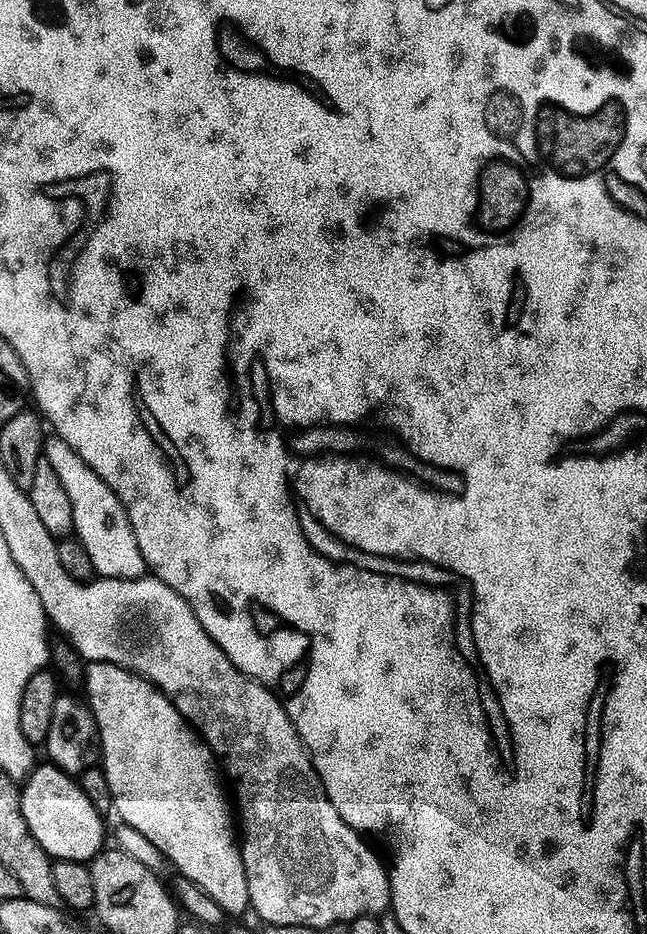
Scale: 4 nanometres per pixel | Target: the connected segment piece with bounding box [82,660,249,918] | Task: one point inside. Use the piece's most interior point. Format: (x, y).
(163, 781)

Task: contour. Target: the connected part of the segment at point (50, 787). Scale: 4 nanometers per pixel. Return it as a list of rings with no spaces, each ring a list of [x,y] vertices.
[[[40,762],[33,767],[20,788],[22,818],[30,826],[30,834],[38,838],[38,846],[58,860],[91,861],[105,847],[105,817],[86,798],[79,783],[67,772],[51,762]]]

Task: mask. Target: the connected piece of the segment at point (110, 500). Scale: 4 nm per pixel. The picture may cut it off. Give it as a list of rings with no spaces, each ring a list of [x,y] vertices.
[[[58,435],[45,439],[42,456],[50,462],[54,474],[58,474],[58,482],[62,482],[62,490],[66,490],[66,498],[70,498],[74,536],[86,546],[93,573],[109,580],[134,580],[145,575],[138,538],[134,538],[130,518],[114,490],[106,486],[106,482],[102,482],[102,478],[98,478],[98,474],[94,474],[94,470],[90,470],[90,466],[86,466],[86,462],[82,462],[82,458],[78,458]]]

